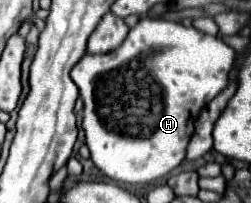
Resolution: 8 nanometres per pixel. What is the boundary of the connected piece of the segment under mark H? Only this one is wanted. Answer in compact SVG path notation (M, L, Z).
M142 17L124 39L118 51L106 55L86 53L72 69L72 81L80 89L84 99L84 131L86 145L92 153L94 165L110 179L130 185L148 185L176 169L184 157L190 137L194 135L194 123L208 101L212 101L228 85L228 73L234 63L234 49L228 47L222 37L214 37L184 27L176 21Z

